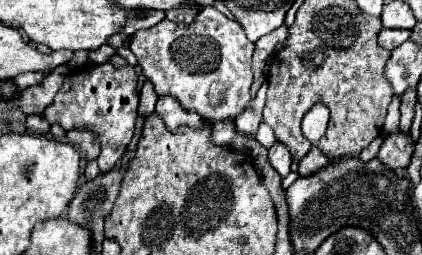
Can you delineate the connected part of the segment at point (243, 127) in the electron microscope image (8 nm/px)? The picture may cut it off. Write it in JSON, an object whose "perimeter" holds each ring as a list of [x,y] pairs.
{"perimeter":[[[263,84],[257,92],[257,96],[249,102],[249,108],[245,108],[245,112],[241,112],[235,118],[237,124],[237,132],[247,134],[247,136],[255,136],[259,130],[259,124],[263,120],[263,106],[265,106],[265,92],[267,92],[267,84]]]}

